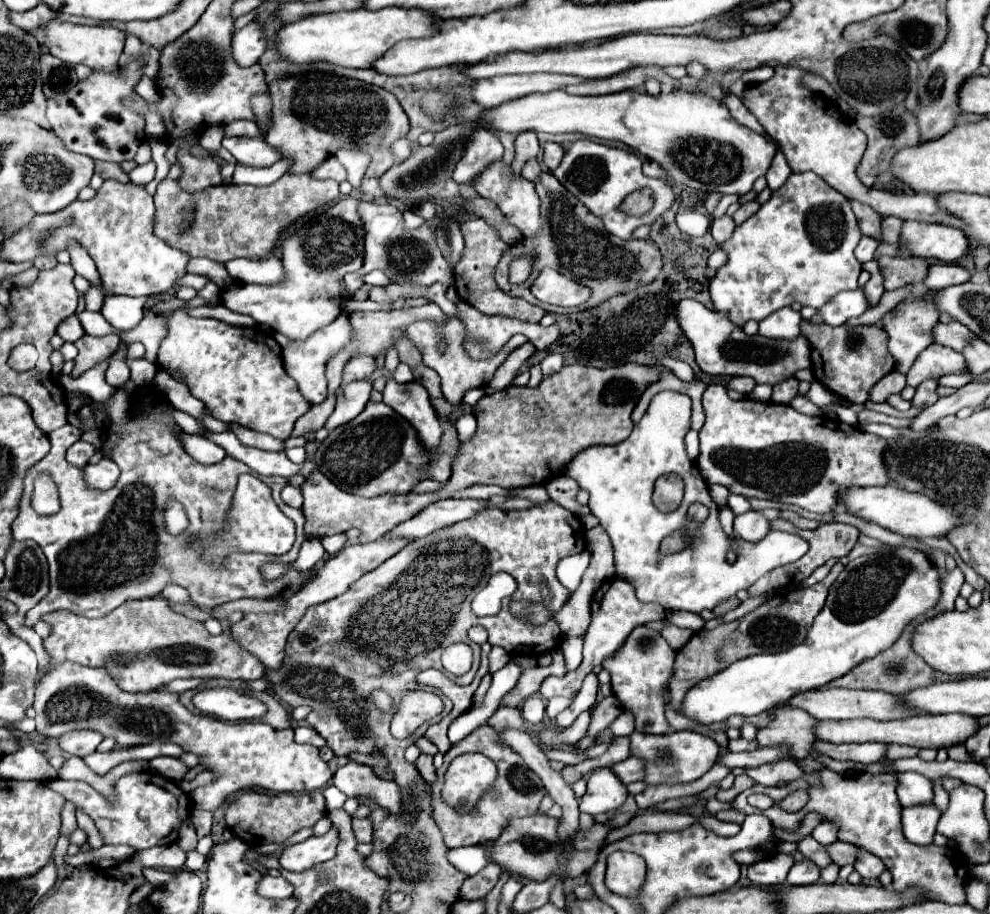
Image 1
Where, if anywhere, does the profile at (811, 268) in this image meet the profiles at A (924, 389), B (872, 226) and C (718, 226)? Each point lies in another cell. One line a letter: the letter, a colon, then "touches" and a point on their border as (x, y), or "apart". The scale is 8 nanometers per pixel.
A: apart
B: touches (856, 217)
C: touches (731, 235)

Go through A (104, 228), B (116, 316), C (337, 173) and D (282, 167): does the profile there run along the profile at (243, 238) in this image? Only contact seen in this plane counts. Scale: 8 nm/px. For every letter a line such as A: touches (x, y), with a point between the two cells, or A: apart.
A: touches (161, 238)
B: apart
C: touches (324, 178)
D: touches (260, 185)

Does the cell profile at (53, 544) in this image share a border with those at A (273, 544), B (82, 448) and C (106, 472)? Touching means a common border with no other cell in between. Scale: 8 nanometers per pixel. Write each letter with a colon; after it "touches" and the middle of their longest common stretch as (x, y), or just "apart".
A: touches (229, 553)
B: touches (65, 457)
C: touches (108, 488)

